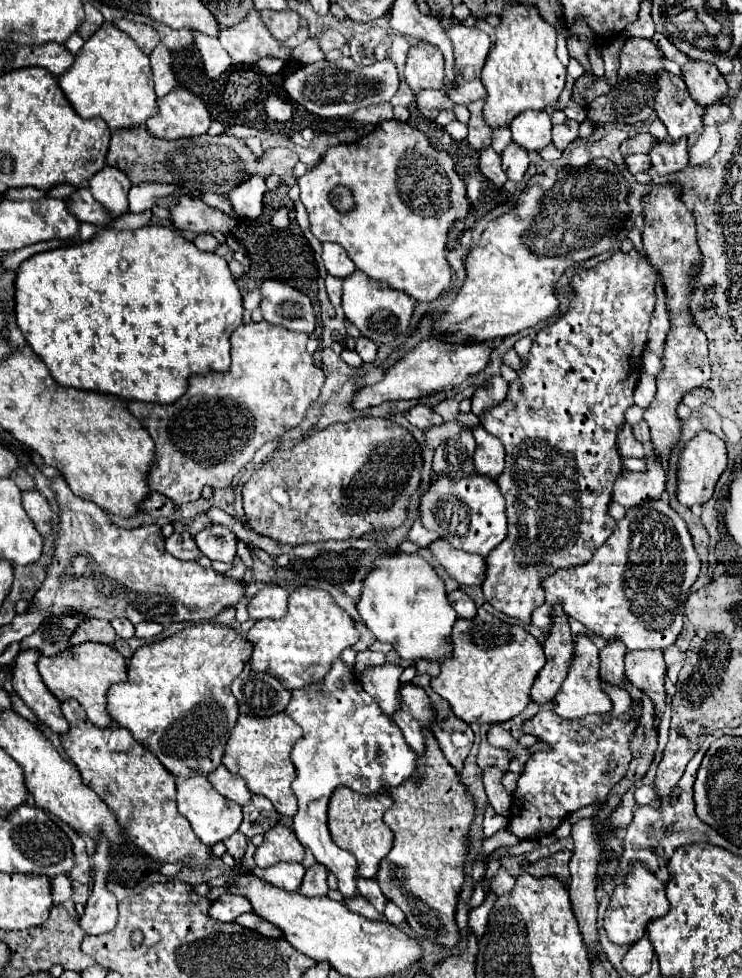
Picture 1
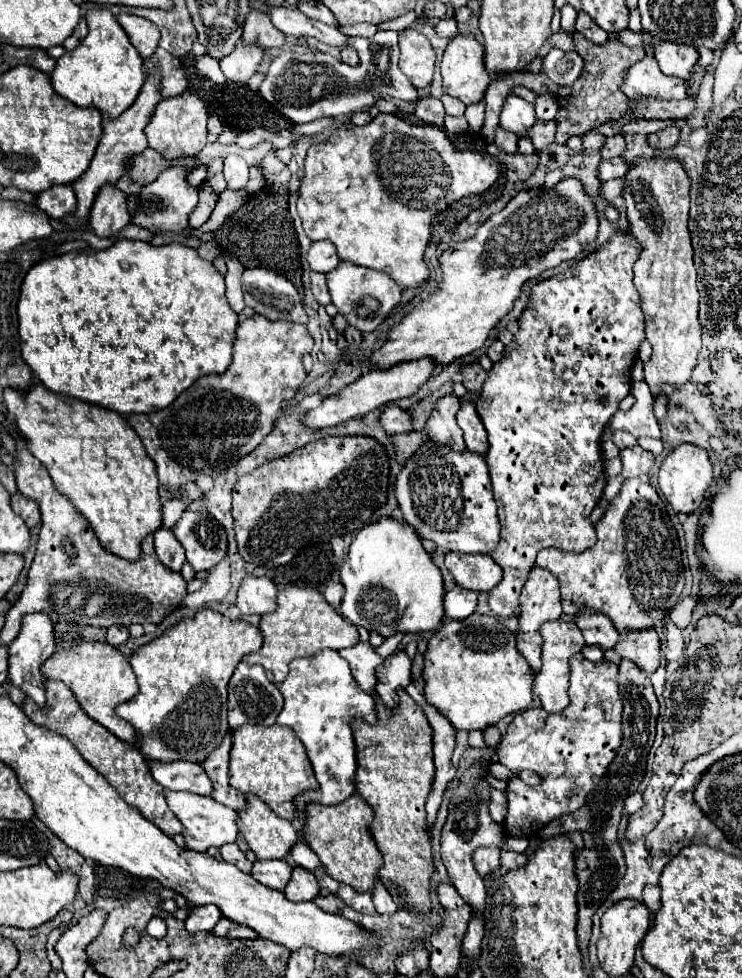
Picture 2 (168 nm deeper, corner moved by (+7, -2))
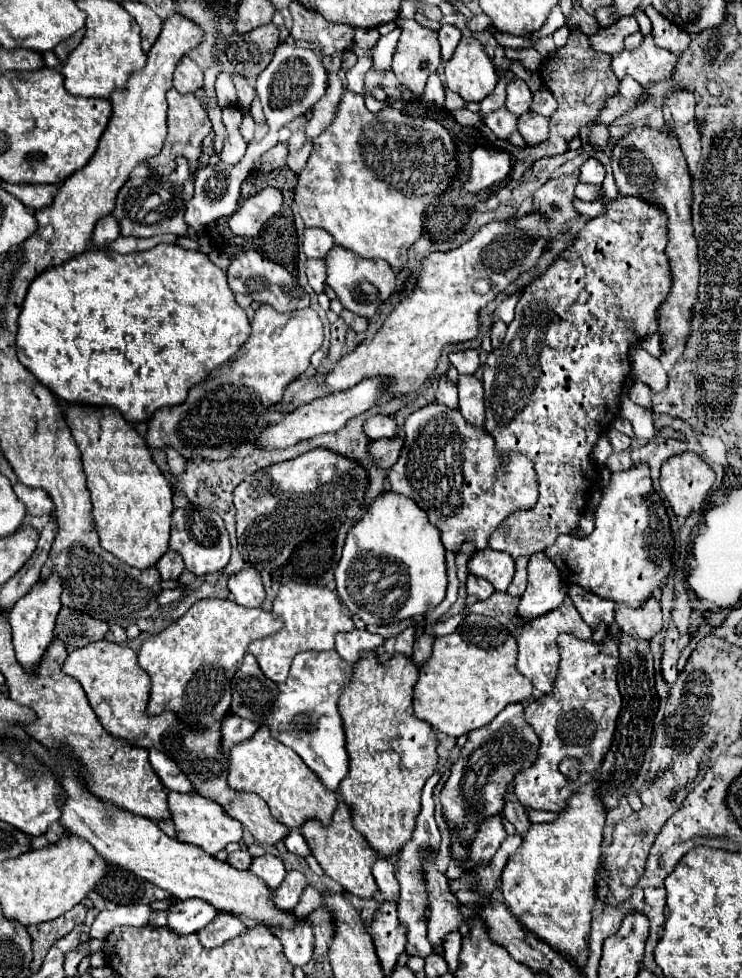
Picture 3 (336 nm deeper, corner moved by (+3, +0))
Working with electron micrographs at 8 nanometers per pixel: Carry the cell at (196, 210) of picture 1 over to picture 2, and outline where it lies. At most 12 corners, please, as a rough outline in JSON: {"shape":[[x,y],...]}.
{"shape":[[170,167],[126,197],[130,223],[182,233],[198,205],[186,181]]}

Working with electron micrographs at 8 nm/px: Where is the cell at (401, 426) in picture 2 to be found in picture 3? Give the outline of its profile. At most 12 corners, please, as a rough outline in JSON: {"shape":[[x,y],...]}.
{"shape":[[390,415],[366,421],[366,435],[374,441],[396,437],[398,425]]}

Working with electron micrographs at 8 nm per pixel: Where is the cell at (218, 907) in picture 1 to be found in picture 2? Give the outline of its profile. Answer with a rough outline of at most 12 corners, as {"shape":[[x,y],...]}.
{"shape":[[214,905],[192,907],[184,927],[190,933],[210,931],[222,919]]}

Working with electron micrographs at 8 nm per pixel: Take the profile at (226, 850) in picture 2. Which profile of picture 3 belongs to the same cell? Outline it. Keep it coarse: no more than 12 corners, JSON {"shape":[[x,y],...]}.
{"shape":[[244,841],[240,849],[230,853],[226,861],[236,869],[248,869],[254,857]]}

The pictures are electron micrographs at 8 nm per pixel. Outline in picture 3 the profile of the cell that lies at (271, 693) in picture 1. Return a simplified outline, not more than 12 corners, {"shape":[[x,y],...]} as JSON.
{"shape":[[248,653],[232,677],[232,713],[266,723],[278,685]]}

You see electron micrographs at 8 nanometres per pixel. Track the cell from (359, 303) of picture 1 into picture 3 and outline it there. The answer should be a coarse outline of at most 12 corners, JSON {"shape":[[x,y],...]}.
{"shape":[[336,245],[326,255],[328,285],[344,309],[364,319],[396,291],[382,259]]}

